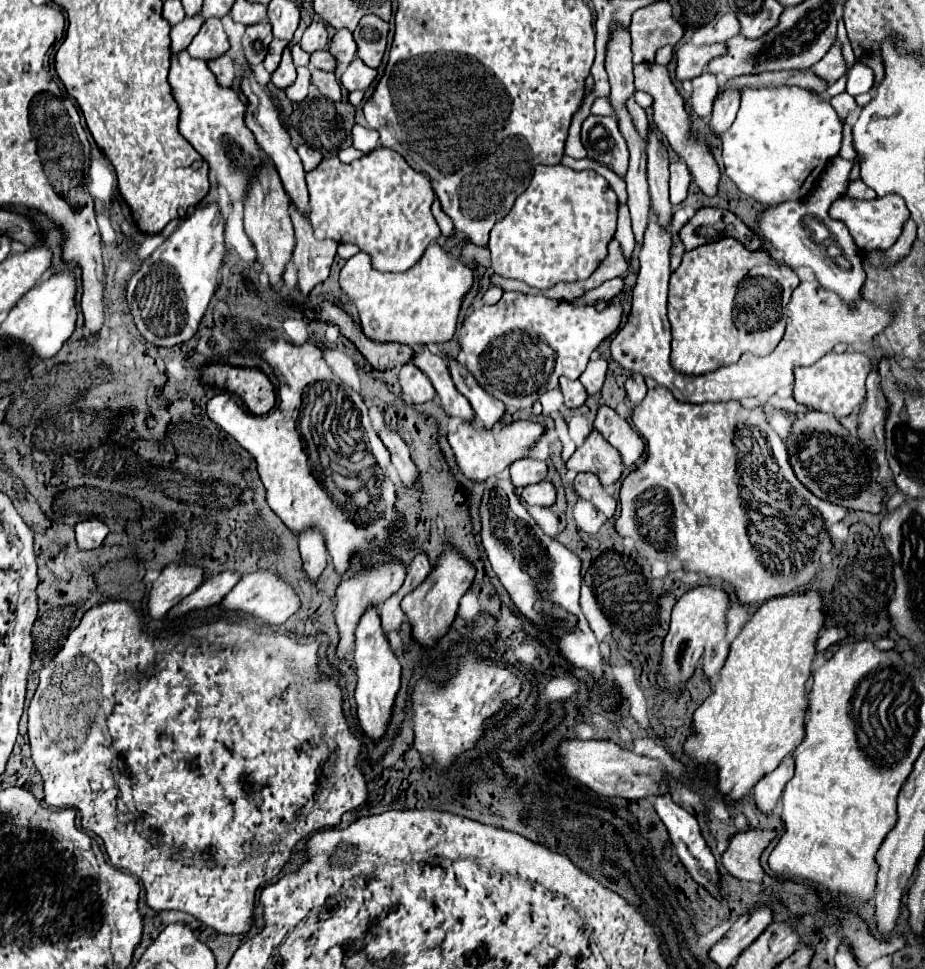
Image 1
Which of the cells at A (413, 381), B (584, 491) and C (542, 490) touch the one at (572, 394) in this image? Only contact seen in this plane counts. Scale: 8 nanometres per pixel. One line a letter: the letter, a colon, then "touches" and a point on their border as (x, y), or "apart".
A: apart
B: apart
C: apart

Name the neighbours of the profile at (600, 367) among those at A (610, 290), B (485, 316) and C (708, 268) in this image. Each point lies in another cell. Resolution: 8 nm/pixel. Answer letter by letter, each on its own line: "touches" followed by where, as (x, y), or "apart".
A: apart
B: touches (584, 370)
C: apart

